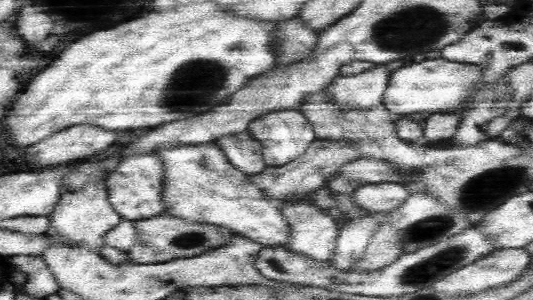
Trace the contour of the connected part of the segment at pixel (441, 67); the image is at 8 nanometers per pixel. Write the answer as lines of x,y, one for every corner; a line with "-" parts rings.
442,56
436,60
424,60
420,64
404,64
400,70
392,72
388,88
384,90
384,108
398,116
410,116
414,112
448,112
460,106
468,88
480,80
480,70
476,66
462,66
458,62
448,62

